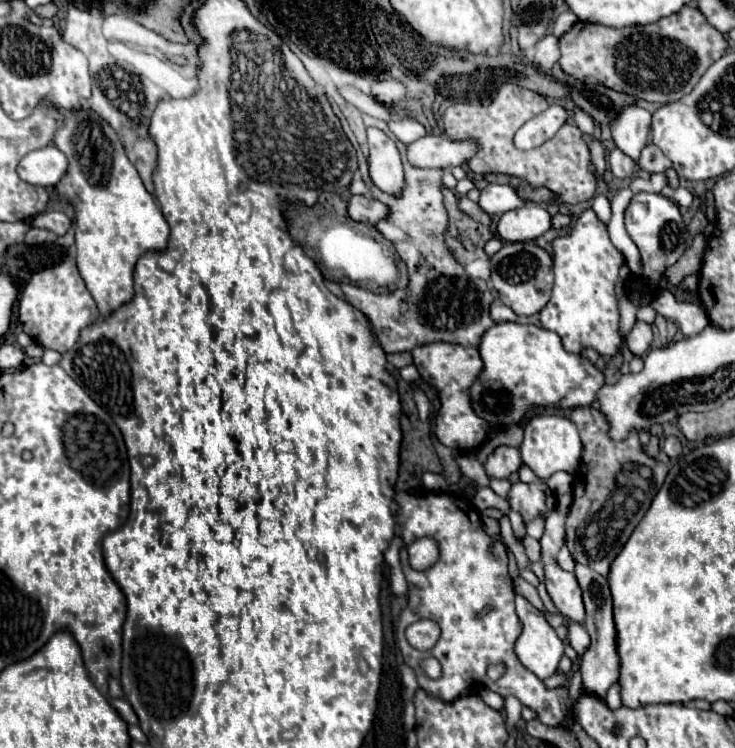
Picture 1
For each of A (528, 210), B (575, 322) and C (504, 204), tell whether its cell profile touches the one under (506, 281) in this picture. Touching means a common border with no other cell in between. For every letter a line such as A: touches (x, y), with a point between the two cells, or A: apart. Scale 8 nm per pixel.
A: touches (519, 241)
B: touches (552, 284)
C: apart

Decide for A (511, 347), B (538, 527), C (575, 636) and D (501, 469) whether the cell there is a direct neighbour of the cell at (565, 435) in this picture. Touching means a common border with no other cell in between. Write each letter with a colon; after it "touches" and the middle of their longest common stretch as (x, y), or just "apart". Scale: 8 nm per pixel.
A: touches (552, 412)
B: apart
C: apart
D: touches (520, 455)

